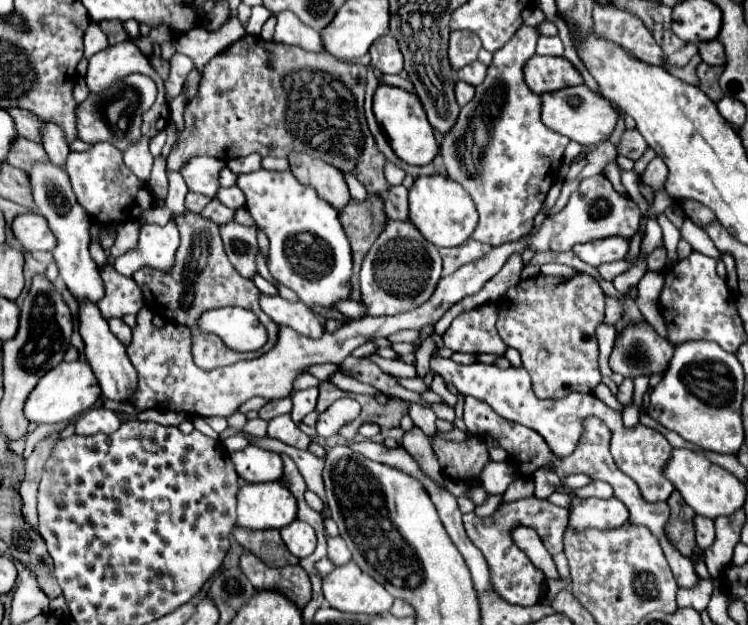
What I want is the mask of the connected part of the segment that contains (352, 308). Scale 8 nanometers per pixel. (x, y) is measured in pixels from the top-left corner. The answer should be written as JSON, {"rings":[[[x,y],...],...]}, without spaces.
{"rings":[[[343,301],[343,303],[339,303],[337,309],[351,319],[363,319],[365,317],[363,315],[363,303],[359,303],[359,301]]]}

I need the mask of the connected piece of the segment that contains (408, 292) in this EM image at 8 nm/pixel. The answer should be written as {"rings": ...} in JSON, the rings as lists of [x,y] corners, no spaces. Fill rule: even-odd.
{"rings":[[[387,219],[385,229],[365,255],[361,267],[361,293],[367,315],[397,315],[425,303],[437,287],[441,275],[441,257],[433,243],[421,237],[409,221]]]}

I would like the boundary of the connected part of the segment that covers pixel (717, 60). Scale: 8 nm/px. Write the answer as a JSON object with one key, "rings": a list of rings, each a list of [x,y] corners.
{"rings":[[[719,39],[699,43],[699,55],[709,65],[725,65],[725,47],[719,43]]]}

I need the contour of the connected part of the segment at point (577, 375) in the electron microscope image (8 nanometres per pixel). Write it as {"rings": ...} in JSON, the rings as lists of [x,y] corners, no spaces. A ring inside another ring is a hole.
{"rings":[[[589,273],[523,279],[497,299],[497,307],[499,337],[521,353],[523,367],[531,375],[539,399],[557,399],[571,391],[591,393],[601,383],[595,327],[605,317],[605,293]]]}

